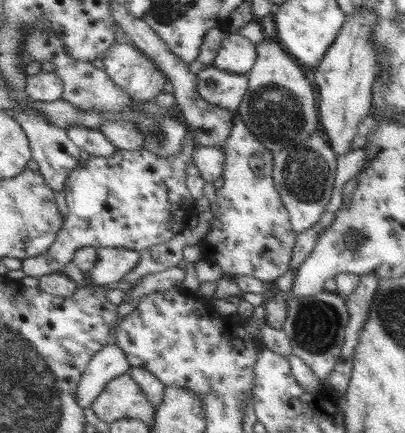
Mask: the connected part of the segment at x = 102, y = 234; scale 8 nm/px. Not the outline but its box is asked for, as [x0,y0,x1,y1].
[21,133,196,280]

